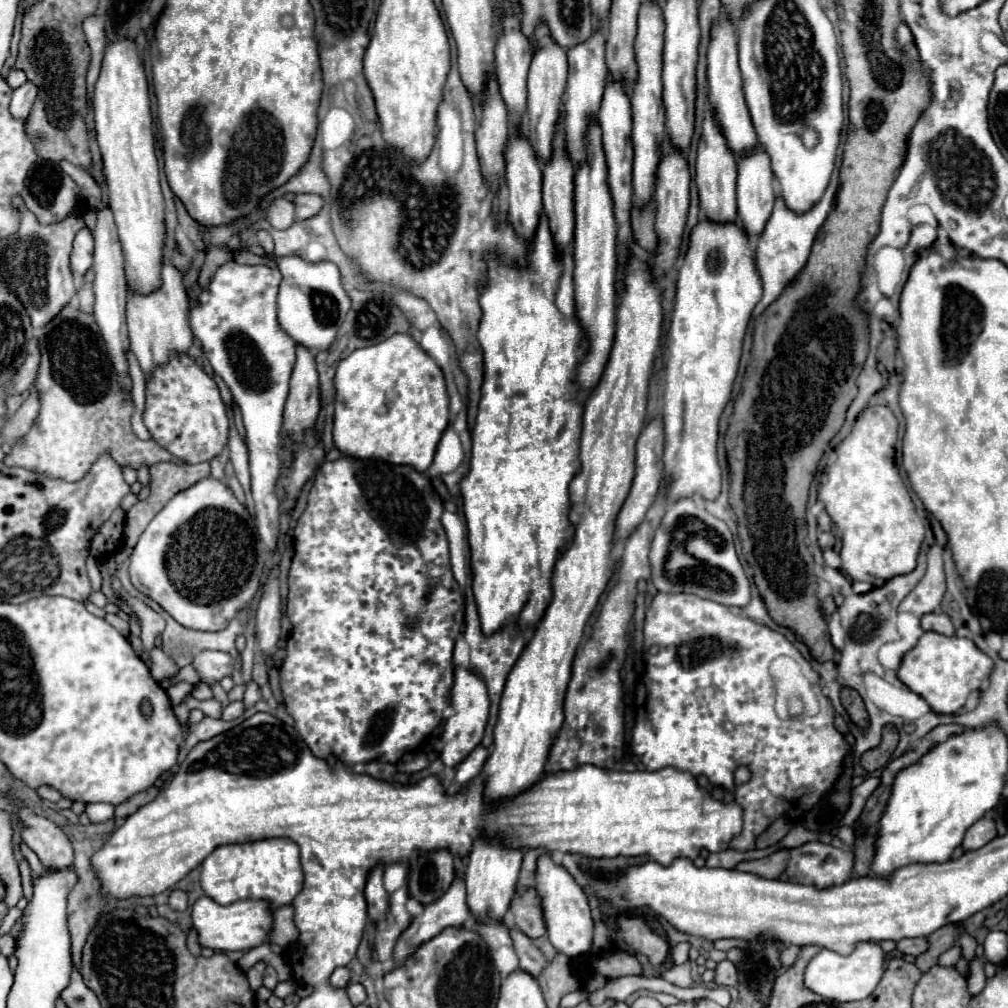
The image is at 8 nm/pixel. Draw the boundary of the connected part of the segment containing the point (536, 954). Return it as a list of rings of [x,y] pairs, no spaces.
[[[515,927],[511,929],[511,937],[513,937],[513,943],[515,943],[517,957],[521,961],[521,969],[527,971],[529,975],[533,975],[537,979],[541,975],[541,971],[545,969],[545,965],[547,965],[545,957],[535,947],[535,943],[527,935],[523,935],[521,931],[517,931]]]

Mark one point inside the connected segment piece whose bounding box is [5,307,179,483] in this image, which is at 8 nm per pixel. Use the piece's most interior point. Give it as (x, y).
(83, 412)

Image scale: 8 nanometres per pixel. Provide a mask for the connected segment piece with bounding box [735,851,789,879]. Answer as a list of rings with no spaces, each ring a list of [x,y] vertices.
[[[777,851],[777,853],[771,853],[763,859],[743,861],[735,869],[745,871],[745,873],[753,873],[753,875],[759,875],[765,879],[777,879],[783,873],[783,865],[787,863],[787,859],[789,859],[787,851]]]

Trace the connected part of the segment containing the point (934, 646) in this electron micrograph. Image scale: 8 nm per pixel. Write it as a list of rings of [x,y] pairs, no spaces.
[[[925,631],[917,645],[909,649],[897,669],[897,677],[917,695],[921,695],[935,713],[959,711],[969,693],[981,689],[981,681],[989,677],[989,655],[977,651],[977,645],[965,637],[947,637],[935,631]]]

